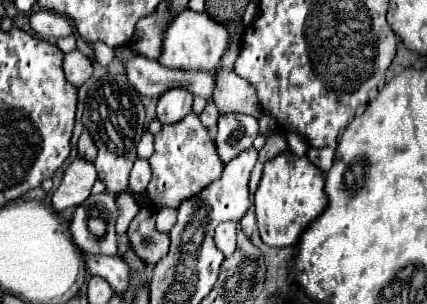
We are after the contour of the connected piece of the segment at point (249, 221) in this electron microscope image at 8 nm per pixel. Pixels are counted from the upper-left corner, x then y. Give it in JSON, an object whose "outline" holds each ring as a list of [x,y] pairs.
{"outline":[[[248,208],[248,214],[240,220],[240,228],[244,230],[246,236],[250,236],[256,230],[256,218],[254,218],[254,208]]]}

